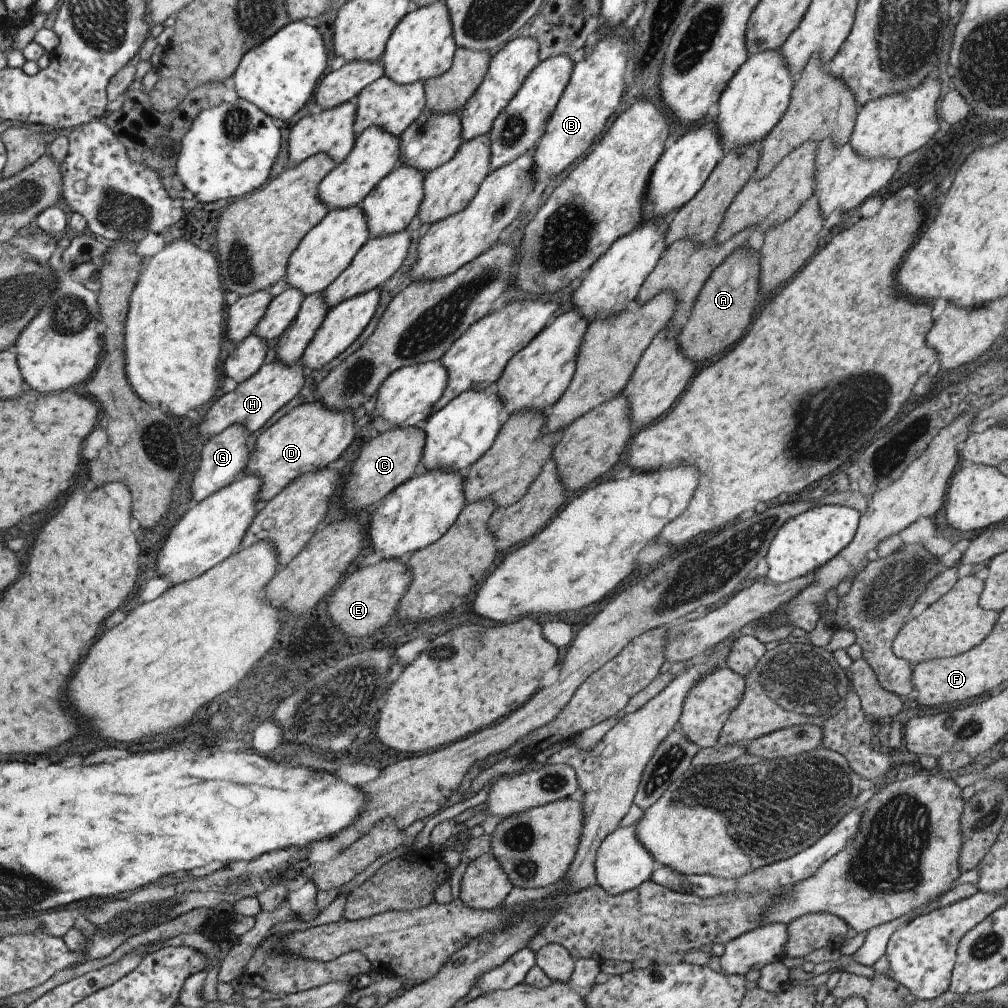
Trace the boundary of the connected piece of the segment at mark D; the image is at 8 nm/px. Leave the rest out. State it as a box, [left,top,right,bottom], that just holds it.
[244,400,354,504]

